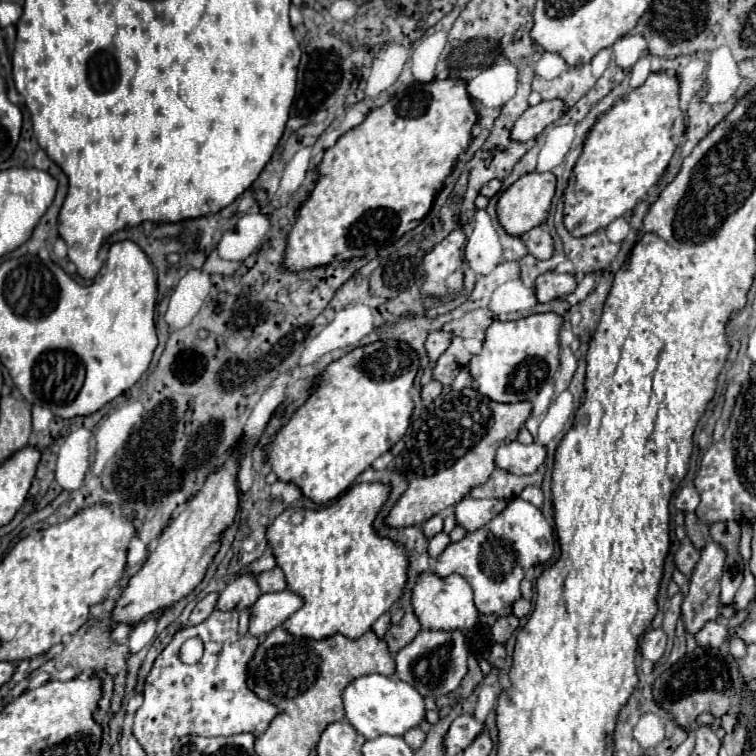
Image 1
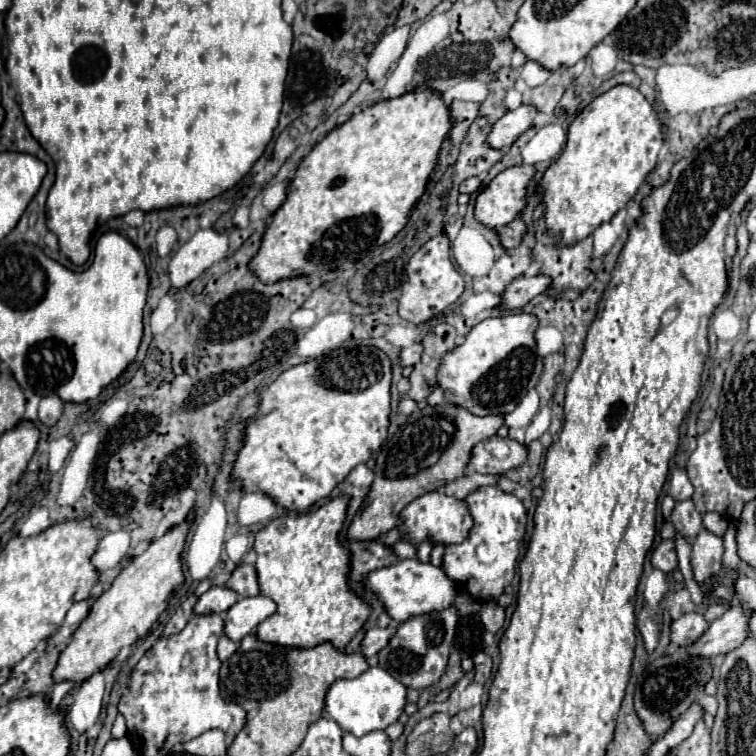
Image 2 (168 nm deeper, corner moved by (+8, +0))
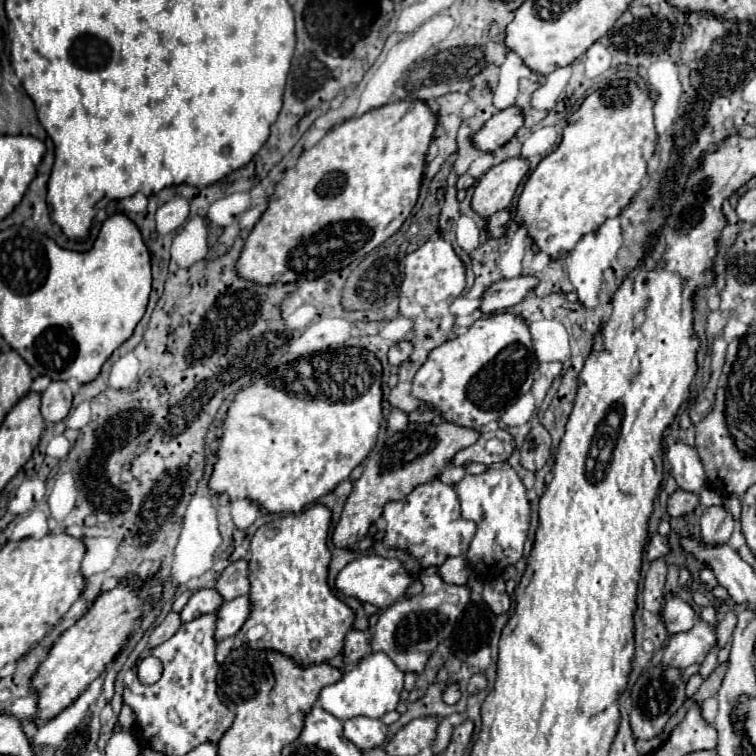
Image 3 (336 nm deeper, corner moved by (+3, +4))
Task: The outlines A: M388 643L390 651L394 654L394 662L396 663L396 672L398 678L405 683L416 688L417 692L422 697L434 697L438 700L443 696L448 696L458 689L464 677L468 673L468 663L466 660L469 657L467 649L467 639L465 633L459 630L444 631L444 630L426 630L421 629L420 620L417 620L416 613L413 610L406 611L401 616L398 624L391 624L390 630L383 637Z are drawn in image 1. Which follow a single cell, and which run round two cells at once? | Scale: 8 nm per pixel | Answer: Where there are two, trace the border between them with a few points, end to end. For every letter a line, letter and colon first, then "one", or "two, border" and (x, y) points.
A: two, border (421, 629), (408, 644), (394, 654)

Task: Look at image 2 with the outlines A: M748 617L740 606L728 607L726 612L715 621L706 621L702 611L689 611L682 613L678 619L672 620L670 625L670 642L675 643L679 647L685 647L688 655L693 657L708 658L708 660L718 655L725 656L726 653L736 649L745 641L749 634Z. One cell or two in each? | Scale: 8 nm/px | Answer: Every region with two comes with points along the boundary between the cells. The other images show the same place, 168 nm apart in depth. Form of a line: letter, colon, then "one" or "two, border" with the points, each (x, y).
A: two, border (709, 622), (703, 633), (685, 647)

